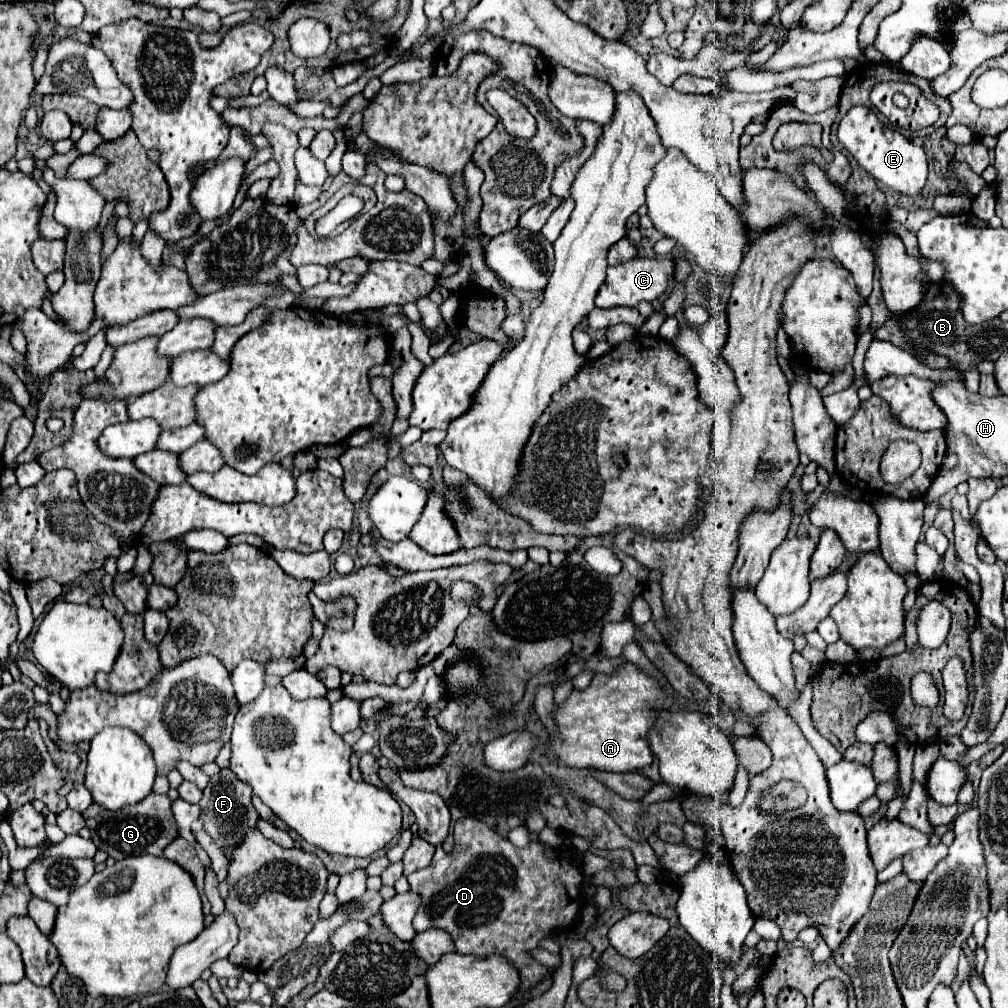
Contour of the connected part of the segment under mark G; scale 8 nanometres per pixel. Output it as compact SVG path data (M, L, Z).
M151 793L147 799L143 799L137 805L129 805L123 807L117 813L107 813L101 805L93 803L89 805L85 811L85 823L93 833L93 843L97 845L97 849L105 851L109 857L121 861L125 857L131 855L161 855L163 849L175 839L179 837L177 831L177 823L171 811L171 799L167 795L159 795L159 803L157 803L157 795Z

